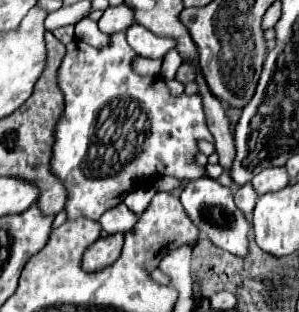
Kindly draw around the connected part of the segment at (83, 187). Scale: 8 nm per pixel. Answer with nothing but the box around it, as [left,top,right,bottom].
[50,32,214,221]

